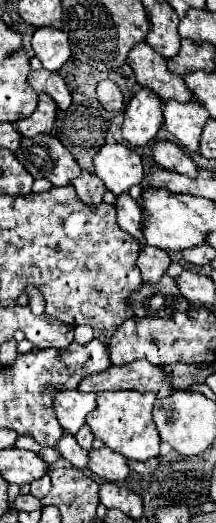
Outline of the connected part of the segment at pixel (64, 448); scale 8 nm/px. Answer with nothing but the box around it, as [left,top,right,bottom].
[54,432,88,468]

